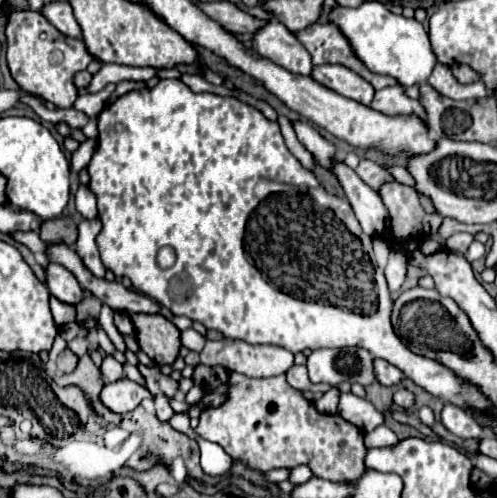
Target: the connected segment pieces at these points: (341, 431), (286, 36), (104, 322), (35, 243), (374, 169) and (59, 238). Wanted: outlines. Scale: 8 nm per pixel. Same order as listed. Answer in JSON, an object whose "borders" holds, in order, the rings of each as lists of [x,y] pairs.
{"borders":[[[[230,372],[228,376],[228,392],[226,400],[218,408],[202,410],[196,432],[210,442],[220,444],[234,460],[242,462],[252,470],[272,470],[272,468],[294,468],[298,464],[306,464],[316,478],[326,478],[330,482],[356,482],[364,472],[364,434],[358,426],[344,420],[340,414],[322,414],[316,410],[314,402],[306,400],[304,394],[292,388],[286,382],[286,376],[272,378],[248,378],[238,372]]],[[[270,20],[254,32],[254,46],[258,54],[292,74],[308,76],[312,70],[312,60],[308,52],[304,52],[304,46],[278,20]]],[[[102,306],[102,310],[100,310],[100,326],[102,326],[104,332],[110,336],[110,340],[114,342],[114,346],[116,346],[120,352],[124,352],[126,346],[124,346],[124,340],[122,340],[120,332],[118,332],[116,326],[114,326],[112,316],[114,316],[114,310],[108,308],[108,306]]],[[[18,232],[18,234],[14,236],[14,240],[26,244],[32,252],[46,252],[46,248],[48,248],[48,246],[38,238],[36,232]]],[[[362,158],[360,164],[356,166],[356,174],[358,174],[370,188],[374,188],[376,192],[382,188],[382,184],[394,182],[394,176],[392,176],[386,168],[380,168],[376,162],[366,160],[366,158]]],[[[52,218],[46,220],[40,228],[40,238],[46,244],[68,244],[72,246],[76,242],[76,222],[74,220],[62,220],[62,218]]]]}

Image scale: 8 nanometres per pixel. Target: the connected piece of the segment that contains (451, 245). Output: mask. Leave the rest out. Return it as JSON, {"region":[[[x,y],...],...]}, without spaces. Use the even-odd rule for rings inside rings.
{"region":[[[456,234],[456,236],[452,236],[452,238],[446,240],[446,248],[450,252],[456,252],[456,254],[466,254],[466,250],[468,250],[468,246],[470,246],[472,240],[474,238],[468,236],[468,234]]]}

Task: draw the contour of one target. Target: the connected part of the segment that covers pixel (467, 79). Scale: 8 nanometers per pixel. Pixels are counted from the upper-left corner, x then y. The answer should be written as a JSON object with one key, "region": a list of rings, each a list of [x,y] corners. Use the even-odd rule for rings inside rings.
{"region":[[[454,64],[454,66],[452,66],[452,72],[454,72],[454,78],[456,78],[460,84],[472,84],[472,82],[480,80],[478,72],[472,70],[468,64]]]}

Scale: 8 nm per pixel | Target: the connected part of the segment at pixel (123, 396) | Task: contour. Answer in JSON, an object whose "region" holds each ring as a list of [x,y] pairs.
{"region":[[[120,378],[116,382],[104,384],[104,388],[100,392],[102,404],[116,414],[134,410],[144,398],[150,398],[148,388],[134,380],[128,380],[128,378]]]}

